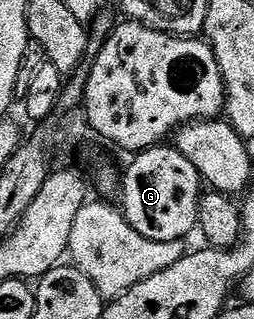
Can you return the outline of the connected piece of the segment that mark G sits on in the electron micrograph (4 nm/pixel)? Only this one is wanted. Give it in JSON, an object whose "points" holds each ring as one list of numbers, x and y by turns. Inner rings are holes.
{"points":[[156,147,144,149,134,158,135,161,127,169,127,174,121,177,121,192,123,191,123,218,130,223,133,231,145,235,145,239,154,241,183,241,192,232,196,232,199,223,199,199,201,196,201,178,197,167,185,159,174,147]]}

